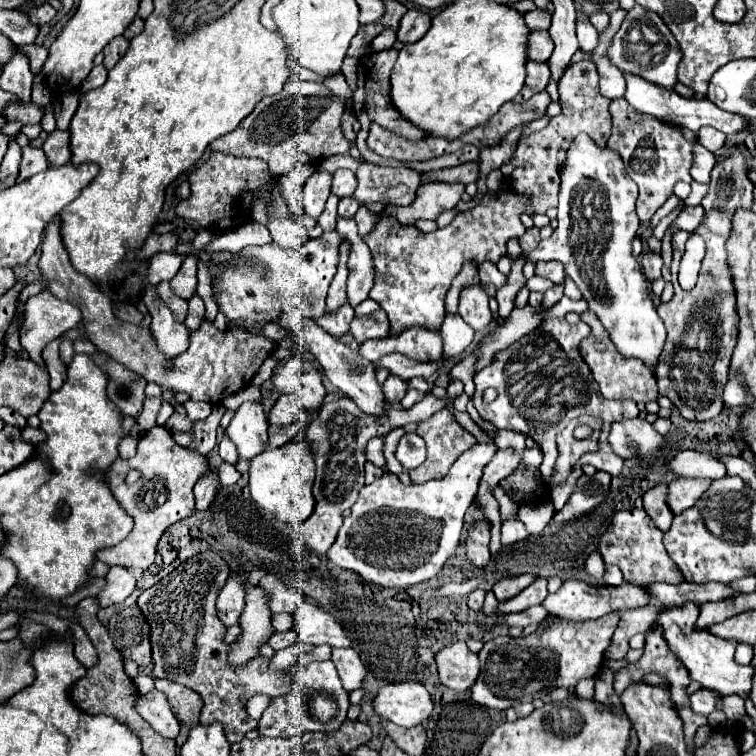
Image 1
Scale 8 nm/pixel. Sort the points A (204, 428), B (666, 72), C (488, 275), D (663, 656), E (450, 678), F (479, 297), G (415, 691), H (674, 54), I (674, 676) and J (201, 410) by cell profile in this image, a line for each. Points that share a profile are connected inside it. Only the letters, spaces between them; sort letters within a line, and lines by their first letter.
A
B H
C
D I
E
F
G
J

